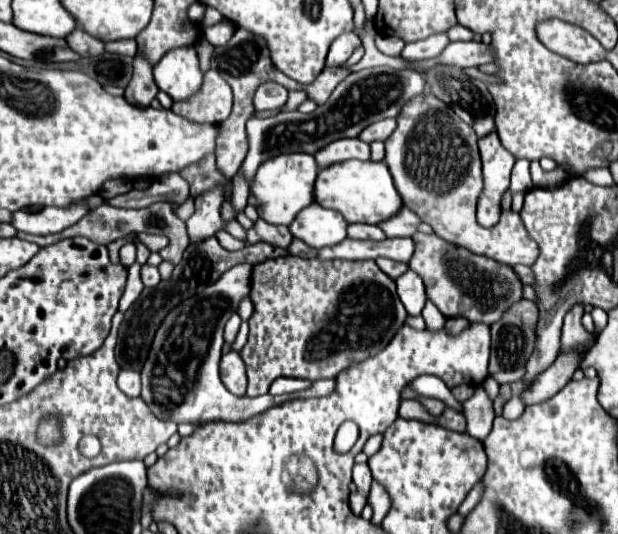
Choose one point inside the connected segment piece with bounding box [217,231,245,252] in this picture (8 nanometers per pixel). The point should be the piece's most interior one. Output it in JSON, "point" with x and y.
{"point":[230,243]}

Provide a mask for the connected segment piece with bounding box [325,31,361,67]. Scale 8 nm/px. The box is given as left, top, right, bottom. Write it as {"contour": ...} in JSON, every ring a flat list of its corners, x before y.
{"contour":[[343,33,339,35,333,43,331,43,331,49,329,49,329,55,327,55,327,61,325,61,325,67,341,67,353,53,353,49,361,45,361,39,355,35,355,33]]}

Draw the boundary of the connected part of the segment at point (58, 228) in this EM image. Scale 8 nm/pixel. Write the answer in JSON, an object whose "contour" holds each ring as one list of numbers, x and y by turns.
{"contour":[[91,197,85,201,85,205,73,205,73,209,41,209,37,213,29,211,15,211,11,215,11,225,17,231,33,233,33,235,51,235,51,233,61,233,63,229,71,227,77,219,81,219,89,209,97,207,103,199]]}

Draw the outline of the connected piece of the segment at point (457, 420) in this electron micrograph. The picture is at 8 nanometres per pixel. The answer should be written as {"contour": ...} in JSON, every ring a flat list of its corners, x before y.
{"contour":[[445,407,443,415,441,415,441,427,463,433,465,431,465,417,463,417,463,413,455,411,453,407]]}

